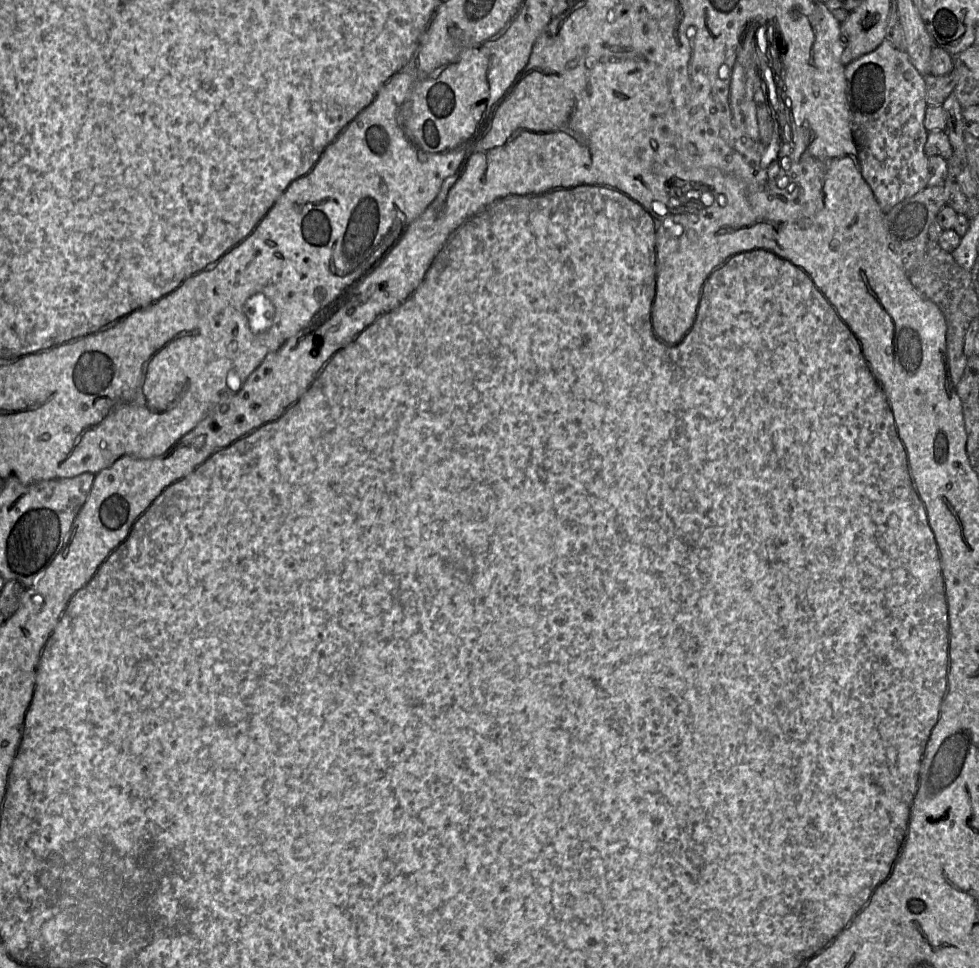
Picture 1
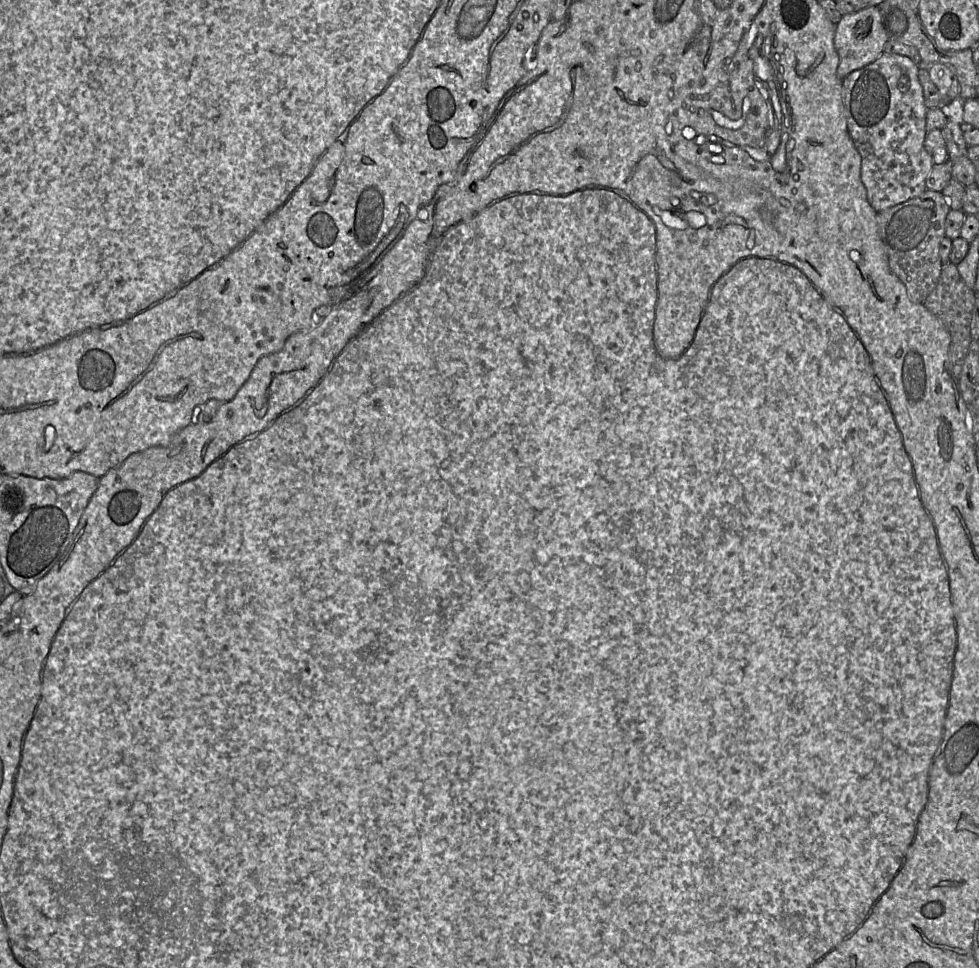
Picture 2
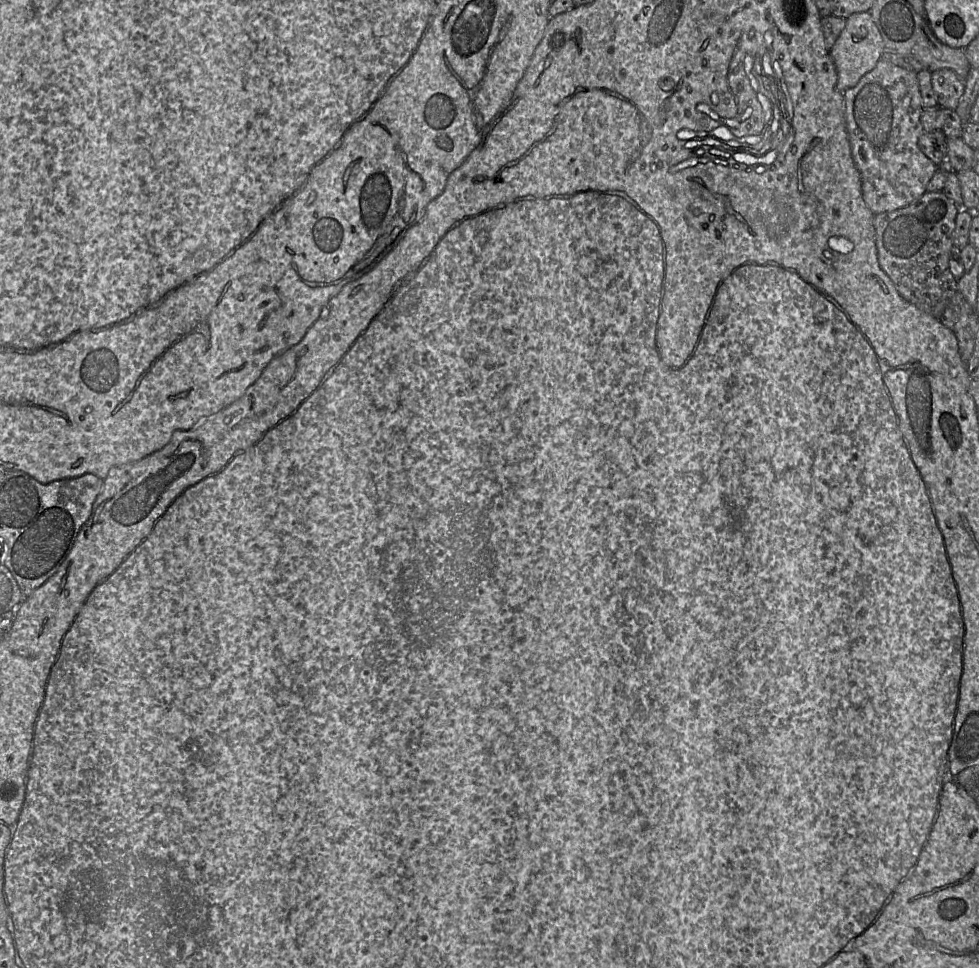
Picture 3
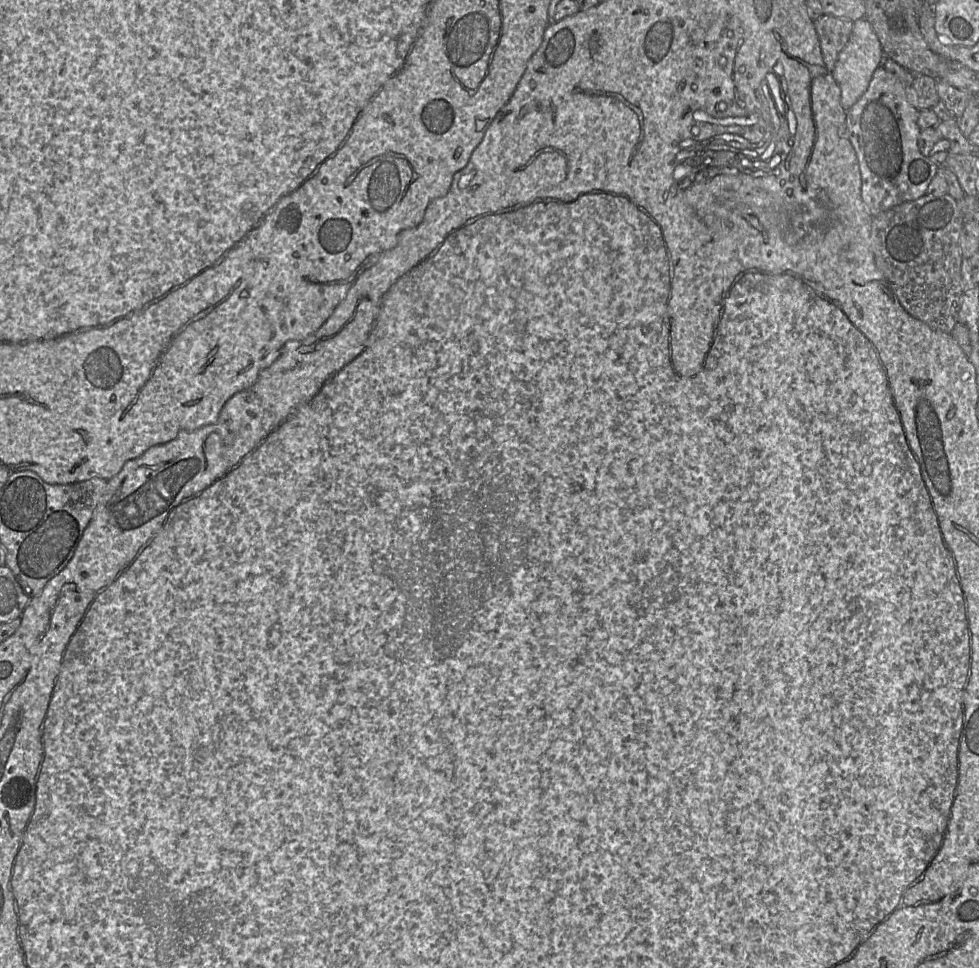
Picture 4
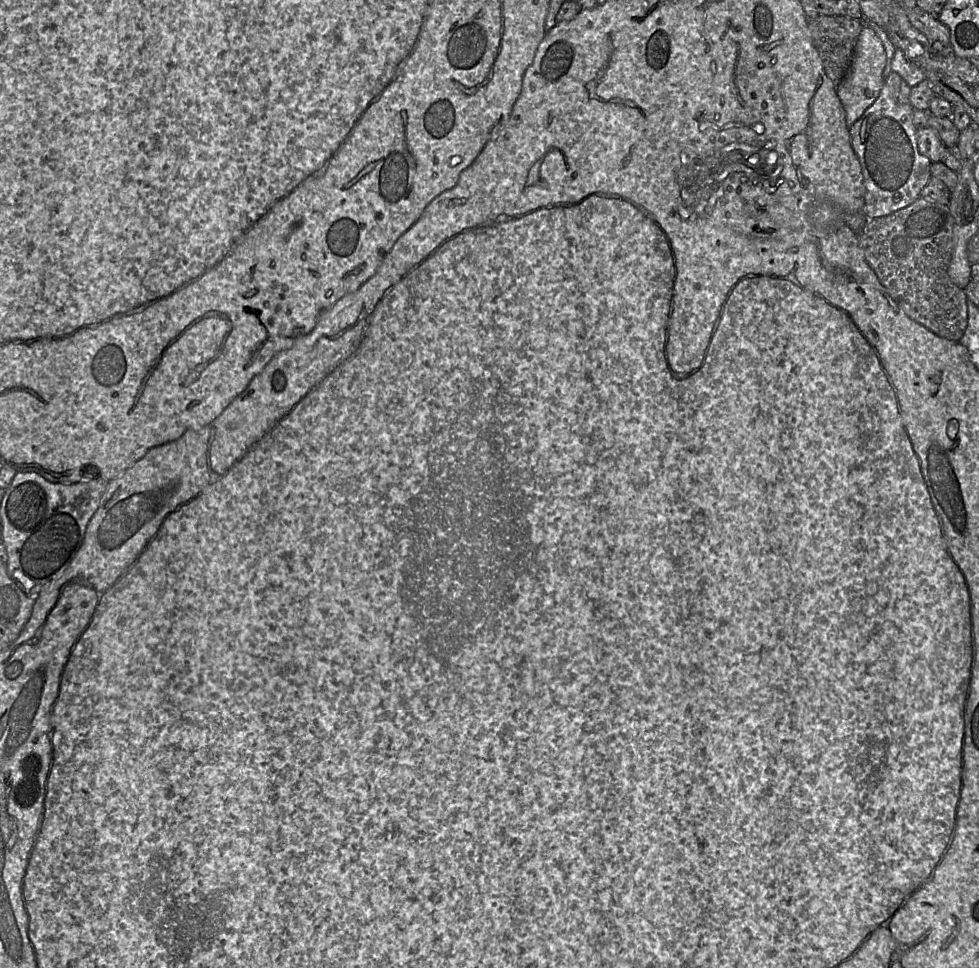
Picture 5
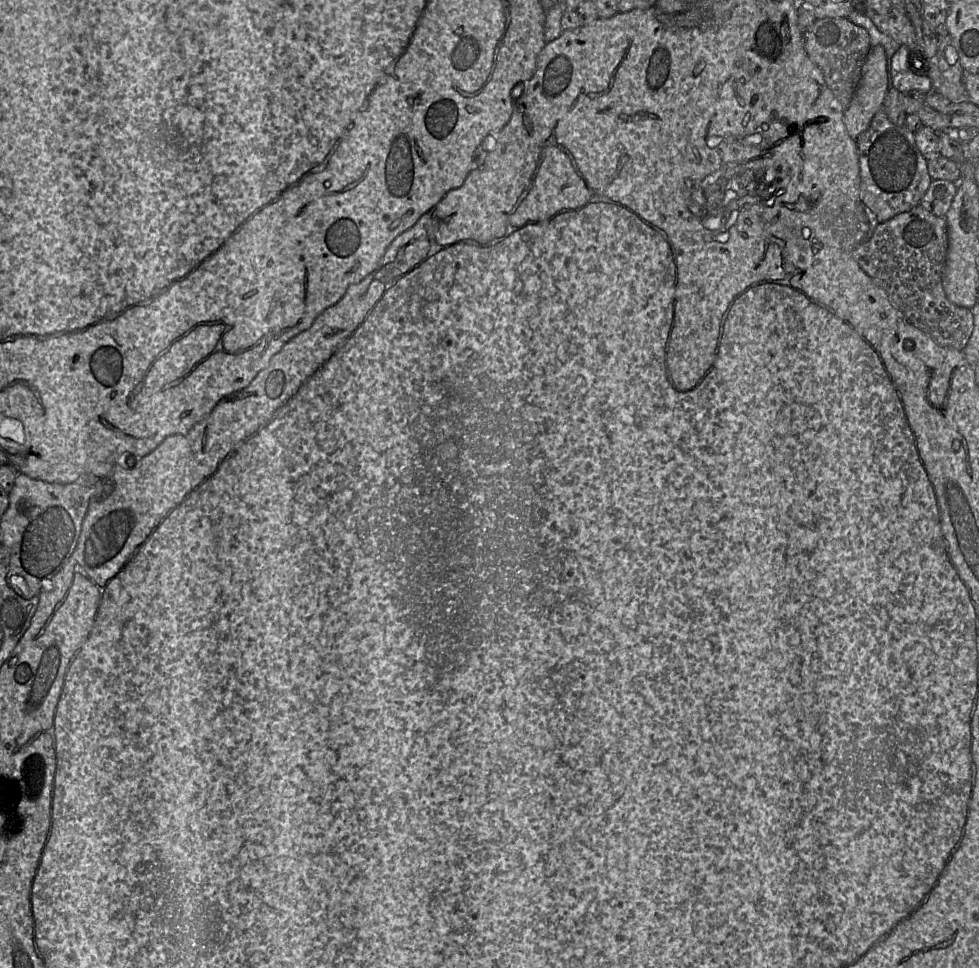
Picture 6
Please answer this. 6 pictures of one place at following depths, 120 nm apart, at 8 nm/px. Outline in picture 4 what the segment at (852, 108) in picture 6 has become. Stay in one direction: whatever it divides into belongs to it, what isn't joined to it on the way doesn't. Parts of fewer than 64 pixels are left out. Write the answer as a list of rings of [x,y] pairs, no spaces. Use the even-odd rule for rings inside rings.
[[[864,17],[853,22],[853,28],[848,42],[840,51],[832,75],[841,91],[841,103],[846,109],[850,109],[866,92],[874,71],[883,66],[884,51],[871,24]]]

